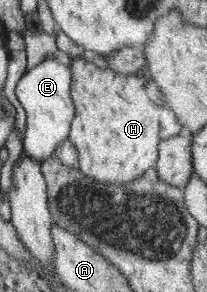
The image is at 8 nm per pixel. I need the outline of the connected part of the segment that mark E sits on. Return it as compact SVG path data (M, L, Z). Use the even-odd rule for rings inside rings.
M48 58L26 71L18 81L16 97L26 111L26 131L23 139L25 153L36 161L47 160L57 151L58 145L69 137L76 109L70 91L73 73L60 61Z

